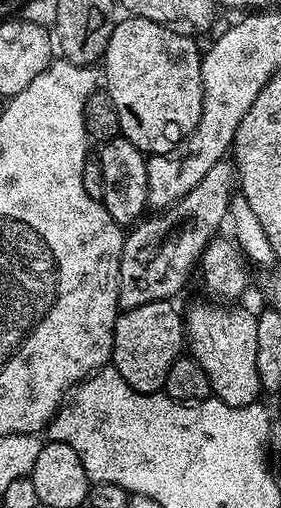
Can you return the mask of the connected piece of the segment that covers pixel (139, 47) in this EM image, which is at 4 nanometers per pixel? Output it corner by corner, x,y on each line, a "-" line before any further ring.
132,16
122,17
111,32
103,59
103,88
115,104
120,133
146,156
171,152
199,124
202,51
195,42
170,26

